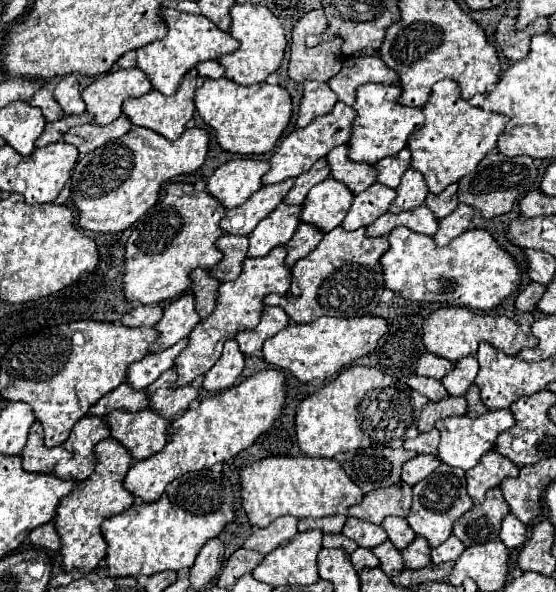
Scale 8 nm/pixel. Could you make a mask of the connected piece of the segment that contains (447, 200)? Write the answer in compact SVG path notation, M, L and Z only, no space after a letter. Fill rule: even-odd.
M450 184L444 192L440 194L428 194L426 198L426 206L436 214L436 218L444 218L448 214L452 214L458 206L458 184Z

